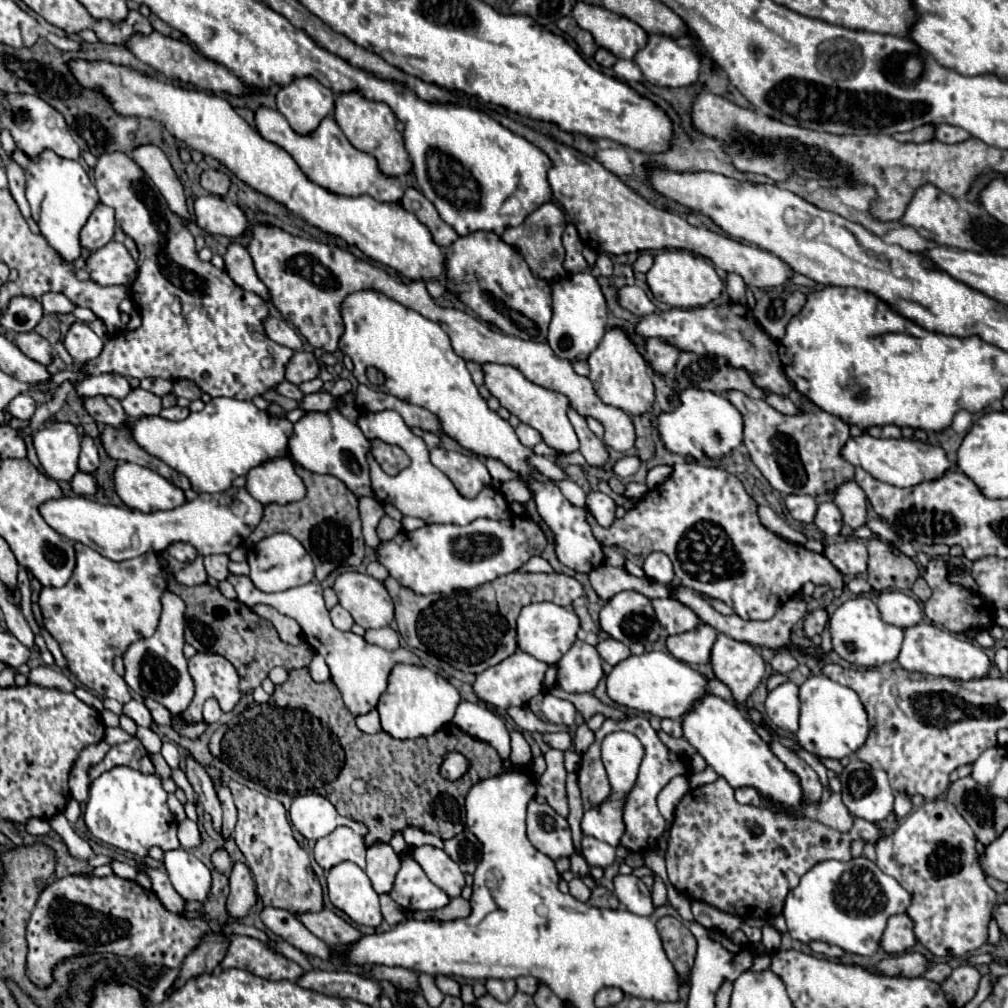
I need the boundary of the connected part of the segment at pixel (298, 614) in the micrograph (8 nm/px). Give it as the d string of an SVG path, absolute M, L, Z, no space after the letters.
M229 576L229 582L237 590L237 600L241 600L243 604L249 604L249 608L253 608L257 604L267 604L267 606L273 606L275 610L279 610L281 614L291 616L299 622L305 642L309 642L309 646L315 652L325 656L325 660L329 664L329 670L331 670L331 680L339 688L339 692L343 696L343 702L353 716L361 716L361 714L367 714L367 712L375 710L379 696L385 690L385 680L387 680L389 668L393 668L393 664L397 664L397 662L419 664L419 658L405 648L385 650L381 646L369 644L363 636L357 636L353 632L337 630L329 620L329 610L325 608L325 602L323 602L323 596L321 596L321 592L323 592L321 584L309 582L305 586L289 588L285 592L265 594L265 592L257 590L247 576Z

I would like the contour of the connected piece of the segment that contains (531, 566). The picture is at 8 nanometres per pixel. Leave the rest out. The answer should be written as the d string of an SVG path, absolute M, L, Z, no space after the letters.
M531 556L527 564L521 566L523 572L545 572L545 574L553 574L555 570L551 568L551 564L543 558L543 556Z

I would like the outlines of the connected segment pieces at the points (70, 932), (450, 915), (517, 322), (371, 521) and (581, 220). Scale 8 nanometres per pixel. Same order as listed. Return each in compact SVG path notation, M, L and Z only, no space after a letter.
M115 874L105 878L65 876L45 886L27 922L29 978L37 986L49 986L51 968L63 958L83 952L131 956L149 966L147 976L155 976L157 966L179 968L183 958L207 932L211 932L207 922L169 912L155 892L143 890L137 882L123 880Z
M453 898L445 908L433 912L413 912L415 920L459 920L471 914L471 904L465 898Z
M473 232L457 238L445 248L445 274L447 288L459 296L463 304L475 310L485 322L495 324L505 334L521 340L545 342L551 322L551 286L545 280L537 280L525 260L501 244L501 238L493 232Z
M365 498L359 500L359 512L361 512L361 520L363 520L363 536L365 536L365 544L371 546L373 550L377 550L381 546L381 540L375 532L375 526L379 524L383 512L383 504L379 500L373 498Z
M491 114L491 116L497 118L501 124L505 124L505 128L509 128L511 132L527 138L531 144L541 148L551 158L553 168L549 170L549 184L553 190L553 198L563 206L563 210L579 230L581 240L595 252L619 256L619 254L629 254L639 250L681 248L681 250L689 250L709 258L715 264L715 268L743 276L745 284L751 288L753 286L775 288L789 280L791 270L775 254L759 246L743 244L725 234L717 234L705 226L691 226L679 214L663 208L655 208L653 204L649 204L635 190L623 184L615 174L611 174L599 162L595 162L595 158L585 156L583 152L569 148L507 116L501 116L501 114Z

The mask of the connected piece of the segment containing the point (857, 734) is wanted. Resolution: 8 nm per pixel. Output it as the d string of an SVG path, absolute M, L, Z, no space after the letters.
M809 676L799 686L801 698L801 718L799 730L795 734L797 742L811 754L821 758L847 758L853 756L869 736L869 716L859 700L859 696L827 676Z

